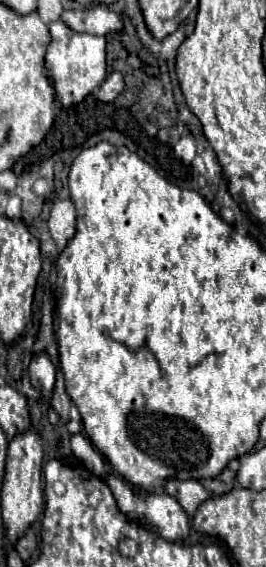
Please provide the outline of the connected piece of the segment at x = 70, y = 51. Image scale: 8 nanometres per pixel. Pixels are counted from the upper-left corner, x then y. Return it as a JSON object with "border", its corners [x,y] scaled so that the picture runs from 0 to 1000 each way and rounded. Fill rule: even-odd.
{"border":[[[241,39],[188,42],[188,78],[165,99],[165,131],[203,152],[211,176],[233,187],[308,180],[338,162],[368,159],[398,138],[398,71],[391,63],[338,63],[271,56]]]}

